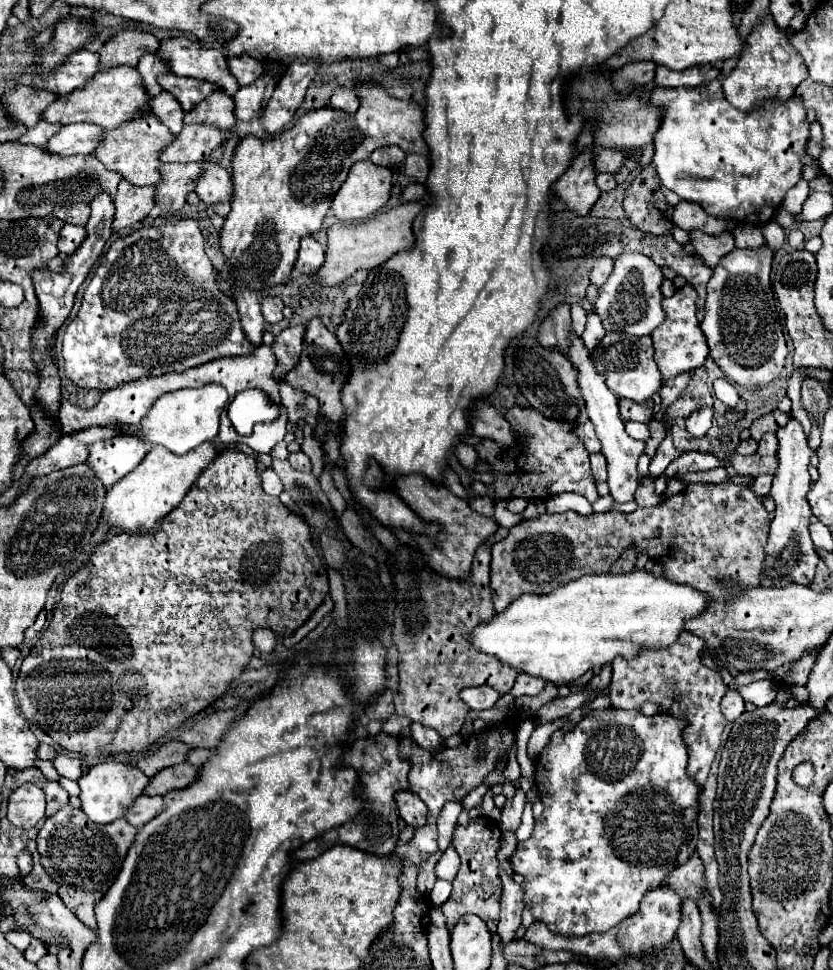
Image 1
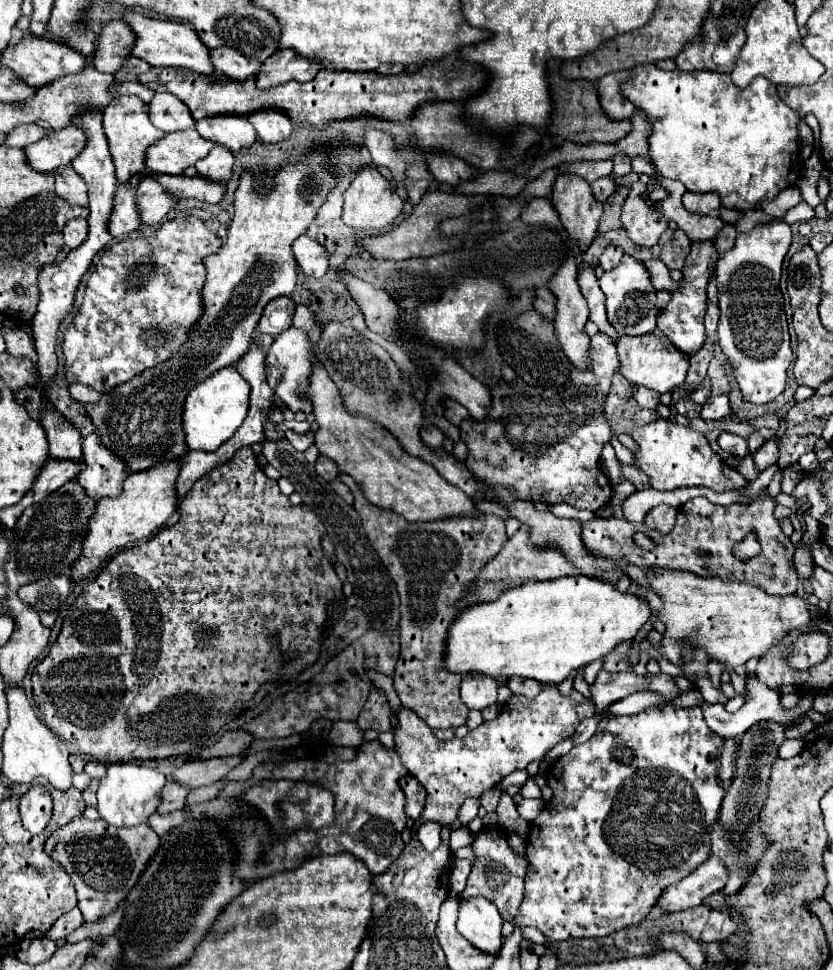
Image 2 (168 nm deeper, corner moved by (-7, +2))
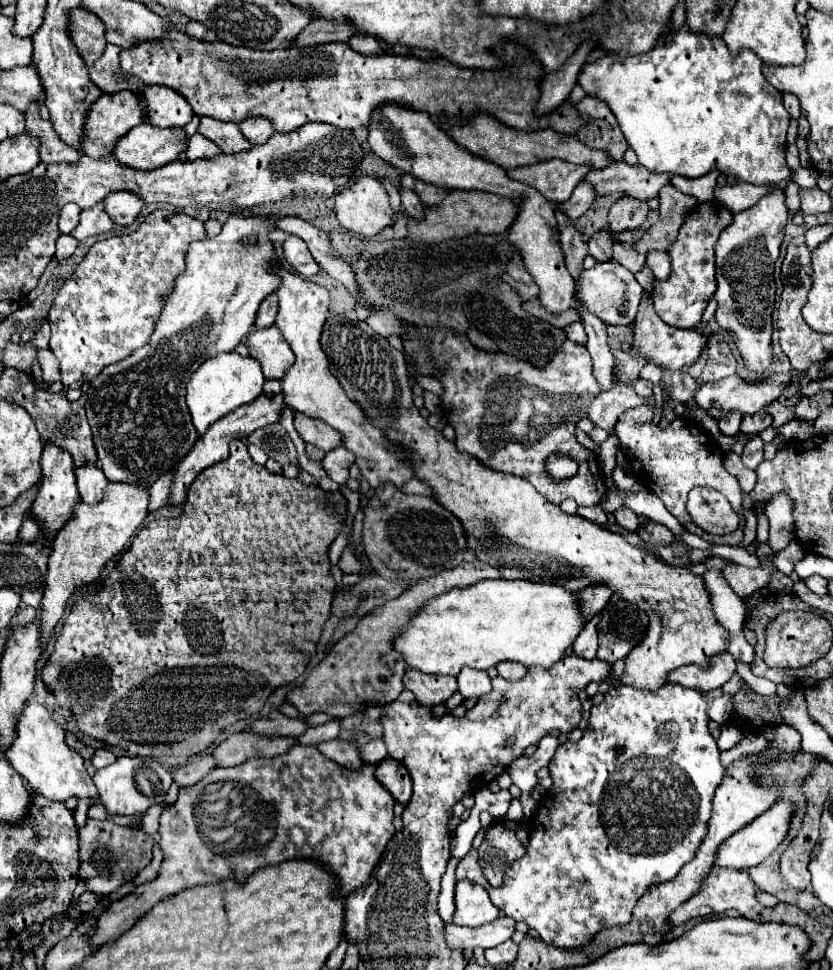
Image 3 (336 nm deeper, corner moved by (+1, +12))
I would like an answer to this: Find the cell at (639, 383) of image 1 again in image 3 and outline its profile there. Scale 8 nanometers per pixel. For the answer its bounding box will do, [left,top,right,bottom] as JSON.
[633,293,707,371]

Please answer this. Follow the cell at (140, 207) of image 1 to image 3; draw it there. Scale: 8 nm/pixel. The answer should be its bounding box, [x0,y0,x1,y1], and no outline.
[71,203,113,241]

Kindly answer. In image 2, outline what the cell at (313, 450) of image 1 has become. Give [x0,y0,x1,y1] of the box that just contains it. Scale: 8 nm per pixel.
[337,473,507,731]

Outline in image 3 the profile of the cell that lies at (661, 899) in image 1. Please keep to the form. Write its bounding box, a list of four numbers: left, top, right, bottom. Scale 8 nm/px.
[715,801,795,869]

